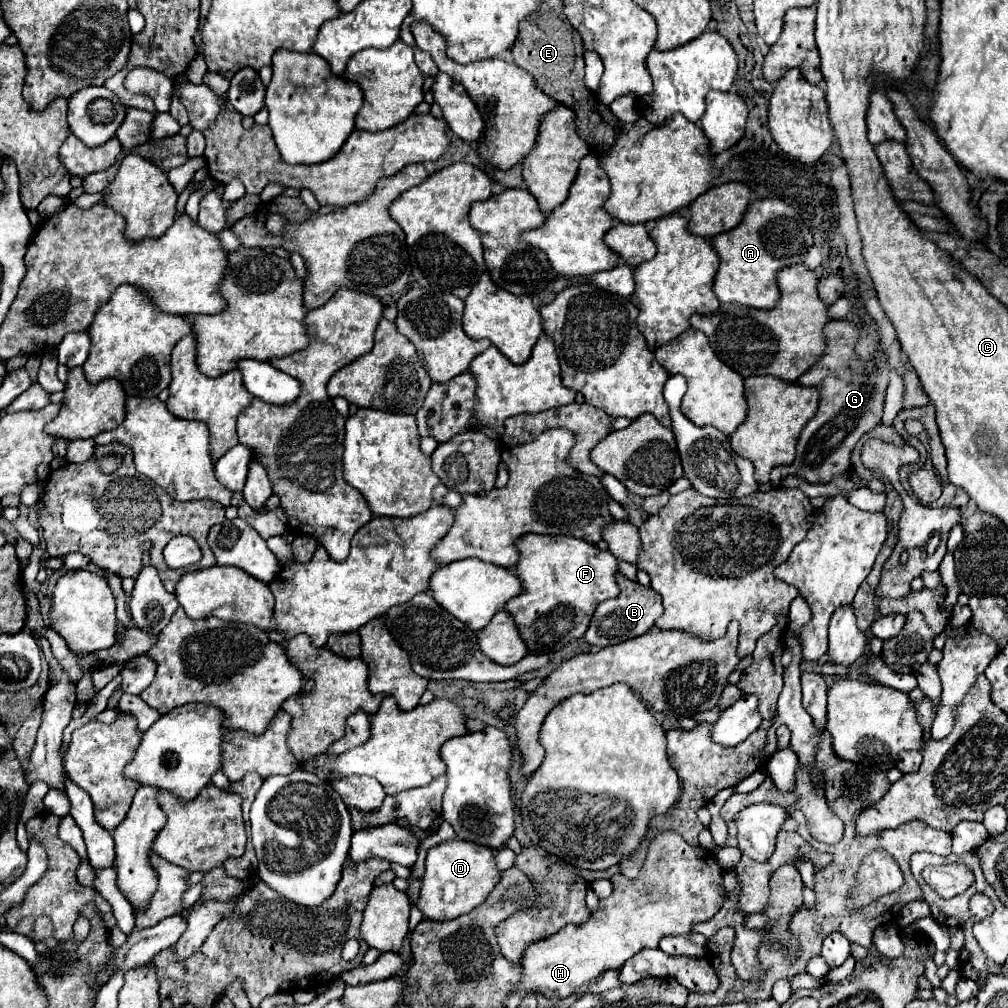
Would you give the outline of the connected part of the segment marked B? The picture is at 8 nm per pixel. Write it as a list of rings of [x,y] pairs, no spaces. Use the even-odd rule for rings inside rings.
[[[618,575],[618,585],[620,585],[620,595],[616,599],[608,599],[608,601],[600,603],[590,621],[590,627],[584,635],[590,645],[608,647],[608,645],[616,645],[616,643],[624,643],[628,639],[640,637],[644,633],[648,633],[654,627],[656,619],[664,613],[662,599],[656,591],[642,587],[638,583],[632,583],[624,575]]]

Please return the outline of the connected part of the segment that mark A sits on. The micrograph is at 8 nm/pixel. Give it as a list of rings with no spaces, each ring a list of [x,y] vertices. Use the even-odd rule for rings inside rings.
[[[760,199],[748,205],[748,213],[736,229],[712,237],[712,245],[720,255],[720,267],[714,279],[714,293],[720,303],[772,309],[780,301],[780,289],[776,283],[778,271],[804,263],[804,257],[812,247],[812,235],[788,203],[780,199]]]

